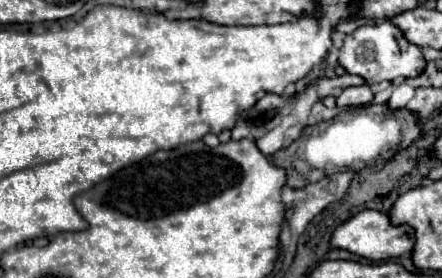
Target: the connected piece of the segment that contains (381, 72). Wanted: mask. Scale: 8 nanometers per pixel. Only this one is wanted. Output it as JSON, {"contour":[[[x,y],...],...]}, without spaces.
{"contour":[[[383,21],[379,25],[367,25],[357,29],[351,35],[345,35],[343,47],[339,51],[339,63],[347,69],[347,73],[361,75],[369,85],[381,81],[393,81],[397,77],[417,77],[425,69],[425,59],[417,45],[405,41],[391,21]]]}

